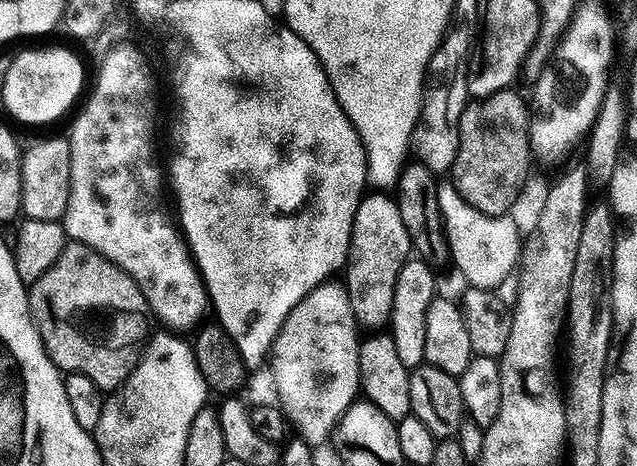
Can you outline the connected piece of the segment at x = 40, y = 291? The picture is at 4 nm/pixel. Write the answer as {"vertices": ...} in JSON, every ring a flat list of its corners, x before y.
{"vertices":[[67,242,64,250,60,250,60,258,56,258,56,262,52,262,52,266,48,266,48,270,44,270,44,274,40,274,40,278,36,278,36,282,29,285,28,295,30,297,30,313,34,319,36,330,44,342,47,354,52,358,52,362,58,368,59,372,63,374,72,372,84,374,84,378,92,378,92,382,96,382,96,386,103,390,119,388,128,378,128,374,132,374,132,370,138,365,138,359,142,356,142,351,146,349,146,341,152,335,152,327,150,328,152,320,148,315,150,307,140,290,140,286,128,273,120,270,120,266,116,266,108,258,104,258,99,252,92,250,88,246]]}

